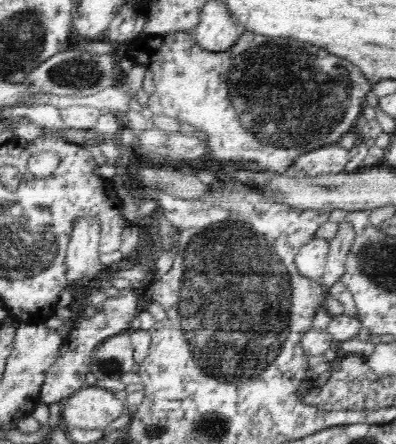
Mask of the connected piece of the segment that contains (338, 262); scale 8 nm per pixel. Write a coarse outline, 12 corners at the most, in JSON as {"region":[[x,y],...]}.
{"region":[[342,220],[329,251],[320,283],[329,289],[346,270],[346,252],[355,230]]}

